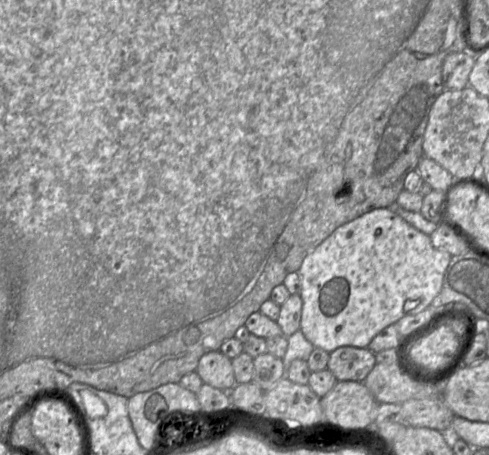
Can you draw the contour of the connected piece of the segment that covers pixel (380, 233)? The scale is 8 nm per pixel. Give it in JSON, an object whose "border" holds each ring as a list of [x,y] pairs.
{"border":[[[377,208],[338,227],[308,254],[298,271],[303,301],[301,327],[315,348],[328,353],[344,346],[368,348],[376,335],[406,315],[425,310],[439,294],[451,255],[435,248],[429,235],[417,230],[391,208]]]}

